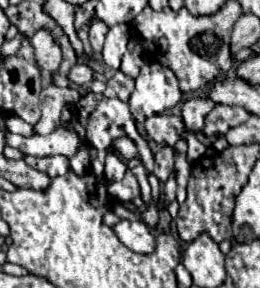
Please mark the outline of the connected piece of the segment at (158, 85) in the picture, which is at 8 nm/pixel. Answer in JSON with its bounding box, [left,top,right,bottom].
[129,63,181,125]

